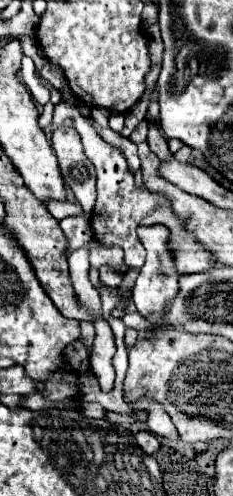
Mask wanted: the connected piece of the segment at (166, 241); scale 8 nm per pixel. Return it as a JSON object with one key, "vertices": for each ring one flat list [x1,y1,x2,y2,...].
{"vertices":[[140,225,138,237,146,247,148,255,146,255,146,263,140,269,136,285,132,289,132,299,142,317,162,317,166,313,166,305,178,293,178,279,182,277,176,273,174,251,170,249,170,231,164,225]]}

